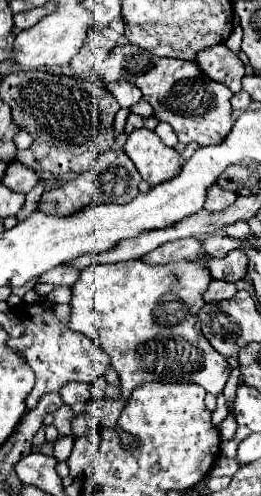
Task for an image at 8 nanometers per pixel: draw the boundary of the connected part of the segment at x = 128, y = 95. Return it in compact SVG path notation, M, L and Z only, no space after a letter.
M118 81L118 83L108 83L106 87L108 87L108 91L114 93L116 101L118 101L120 107L124 107L124 109L132 109L132 107L142 99L142 93L140 93L140 89L138 89L134 83Z

